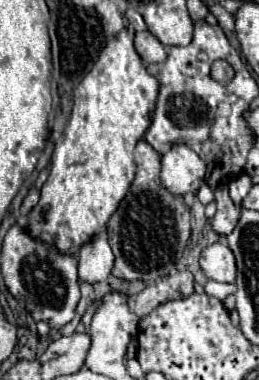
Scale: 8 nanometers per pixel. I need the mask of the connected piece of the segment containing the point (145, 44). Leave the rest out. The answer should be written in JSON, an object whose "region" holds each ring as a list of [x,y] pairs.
{"region":[[[148,30],[136,32],[134,48],[136,48],[136,52],[138,52],[138,56],[142,58],[144,64],[164,62],[164,60],[166,60],[166,48],[164,48],[162,42],[160,42],[156,36],[152,36]]]}

